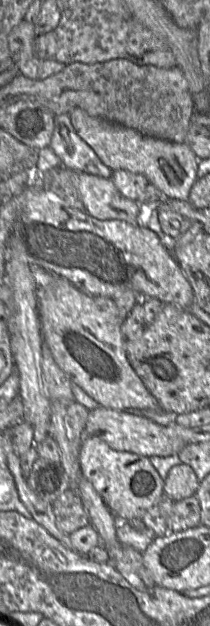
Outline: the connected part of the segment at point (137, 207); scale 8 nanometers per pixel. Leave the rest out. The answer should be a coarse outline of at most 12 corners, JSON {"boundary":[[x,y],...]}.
{"boundary":[[83,172],[71,178],[84,211],[98,220],[138,224],[140,203],[111,179]]}

